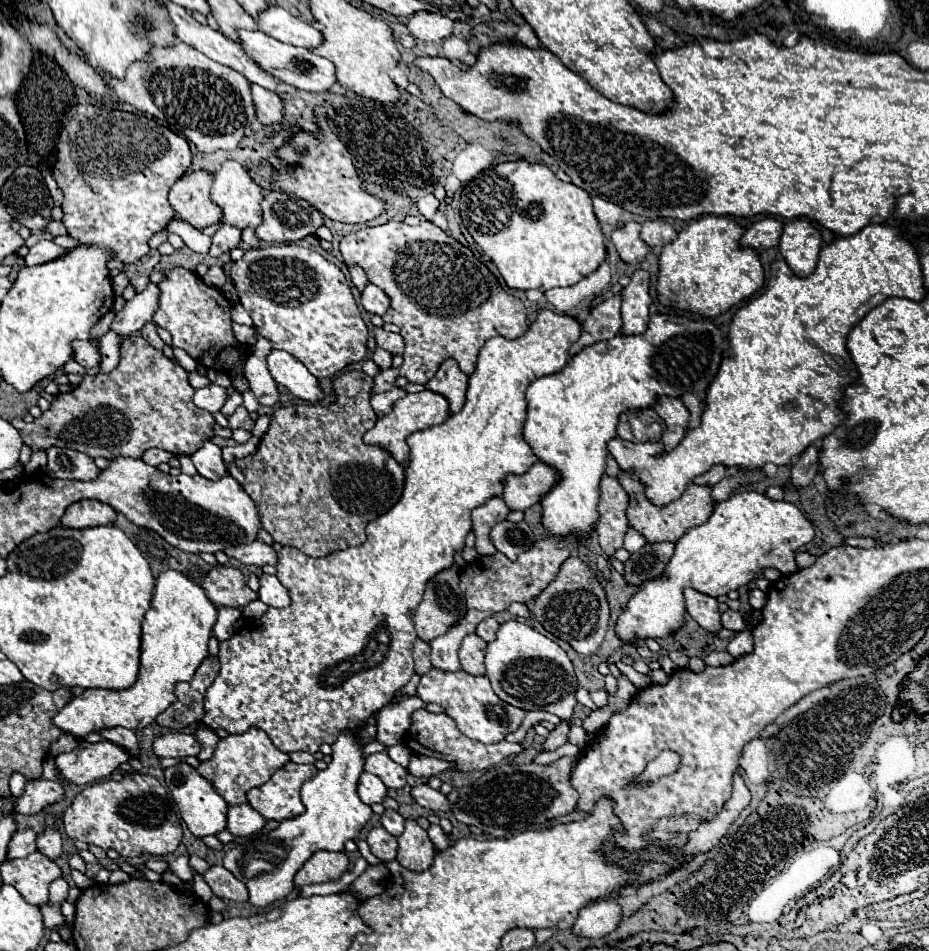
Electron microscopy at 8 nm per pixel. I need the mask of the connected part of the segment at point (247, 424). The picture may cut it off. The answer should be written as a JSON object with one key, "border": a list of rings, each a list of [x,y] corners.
{"border":[[[239,406],[239,408],[229,416],[229,428],[231,428],[231,430],[235,430],[235,428],[251,430],[253,424],[255,424],[255,422],[249,418],[249,412],[247,412],[243,406]]]}

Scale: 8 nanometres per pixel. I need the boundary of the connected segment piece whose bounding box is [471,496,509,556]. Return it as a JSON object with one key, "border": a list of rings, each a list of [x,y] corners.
{"border":[[[491,498],[483,506],[473,510],[473,532],[477,538],[477,552],[481,556],[493,556],[497,550],[491,546],[489,532],[497,522],[503,522],[509,514],[507,504],[501,498]]]}

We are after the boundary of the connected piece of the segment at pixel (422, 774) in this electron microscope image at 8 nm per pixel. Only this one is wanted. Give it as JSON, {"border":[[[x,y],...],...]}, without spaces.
{"border":[[[413,754],[407,770],[409,770],[409,774],[413,774],[417,778],[431,778],[431,776],[437,776],[437,774],[449,770],[449,766],[451,764],[445,762],[445,760],[437,760],[437,758]]]}

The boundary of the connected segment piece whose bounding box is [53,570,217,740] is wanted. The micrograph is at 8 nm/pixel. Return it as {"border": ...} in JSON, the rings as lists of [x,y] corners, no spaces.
{"border":[[[175,570],[159,574],[151,608],[147,610],[141,626],[141,668],[137,682],[125,690],[83,690],[53,716],[53,724],[79,740],[87,738],[91,732],[115,726],[143,730],[177,700],[173,694],[175,684],[189,682],[201,660],[207,658],[207,644],[215,620],[217,608],[197,582]]]}

